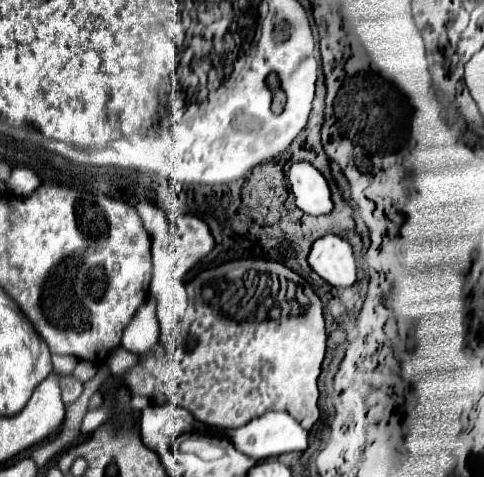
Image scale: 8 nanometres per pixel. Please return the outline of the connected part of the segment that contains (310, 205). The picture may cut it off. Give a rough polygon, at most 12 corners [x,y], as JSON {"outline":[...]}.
{"outline":[[308,161],[288,171],[296,205],[308,215],[332,211],[330,189]]}

